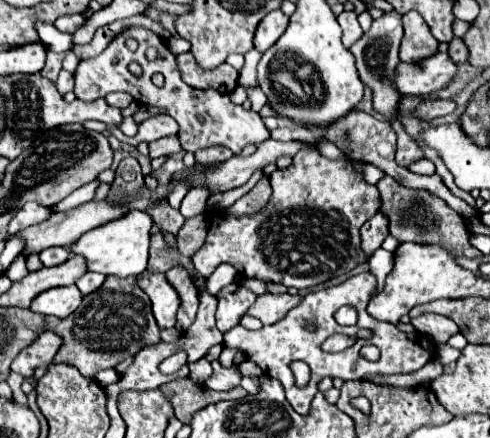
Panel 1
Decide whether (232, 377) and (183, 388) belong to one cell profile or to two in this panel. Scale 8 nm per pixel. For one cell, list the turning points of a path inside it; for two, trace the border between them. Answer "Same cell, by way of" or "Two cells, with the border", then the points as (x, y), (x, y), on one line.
Two cells, with the border (204, 384), (209, 390), (219, 392), (229, 391), (232, 390), (234, 387), (240, 386)

